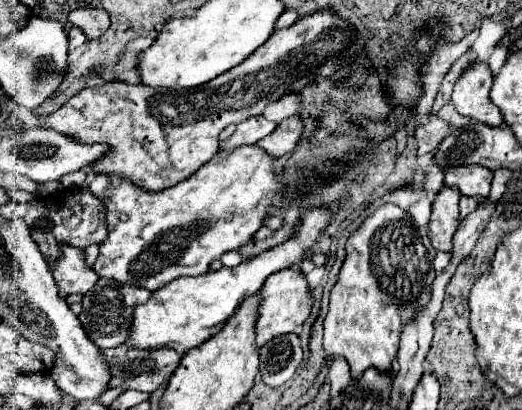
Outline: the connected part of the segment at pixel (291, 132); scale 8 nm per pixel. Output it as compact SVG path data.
M294 114L294 116L286 118L286 120L282 120L276 126L276 130L272 134L268 134L266 138L262 138L256 146L266 150L266 154L270 154L272 158L280 158L280 156L294 150L294 146L300 140L300 132L302 132L302 122Z

